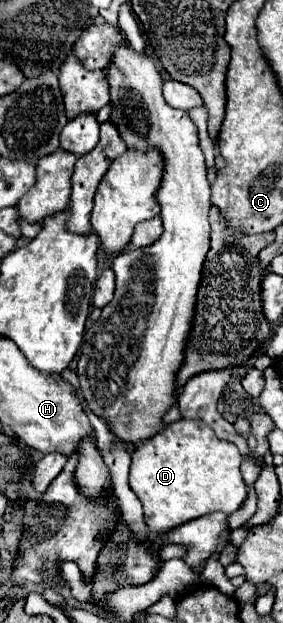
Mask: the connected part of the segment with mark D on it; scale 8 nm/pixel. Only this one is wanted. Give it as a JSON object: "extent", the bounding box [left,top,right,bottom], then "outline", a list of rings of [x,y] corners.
{"extent":[129,418,247,534],"outline":[[[181,418],[135,448],[131,454],[129,486],[143,504],[149,530],[153,534],[165,534],[205,514],[233,514],[247,498],[239,466],[241,454],[233,442],[219,440],[201,420]]]}

